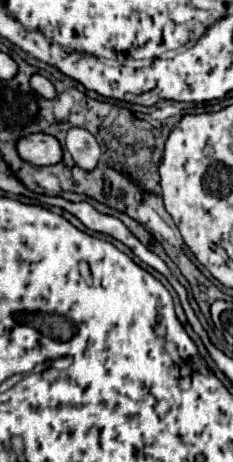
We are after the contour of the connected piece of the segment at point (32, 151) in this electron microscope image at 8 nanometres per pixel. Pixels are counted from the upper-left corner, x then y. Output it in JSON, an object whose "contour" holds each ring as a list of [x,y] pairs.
{"contour":[[[30,134],[16,144],[18,154],[34,166],[50,166],[62,160],[62,146],[50,134]]]}

